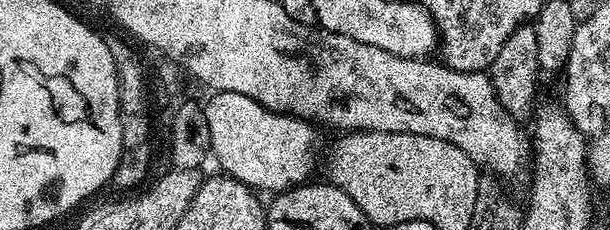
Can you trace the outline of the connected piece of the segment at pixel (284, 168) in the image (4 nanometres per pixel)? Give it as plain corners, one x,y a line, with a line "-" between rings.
216,91
209,97
204,105
210,151
218,154
218,163
222,166
219,168
225,174
242,180
251,189
270,190
270,193
303,186
313,176
310,174
314,171
315,128
309,122
269,111
256,101
244,99
240,93

